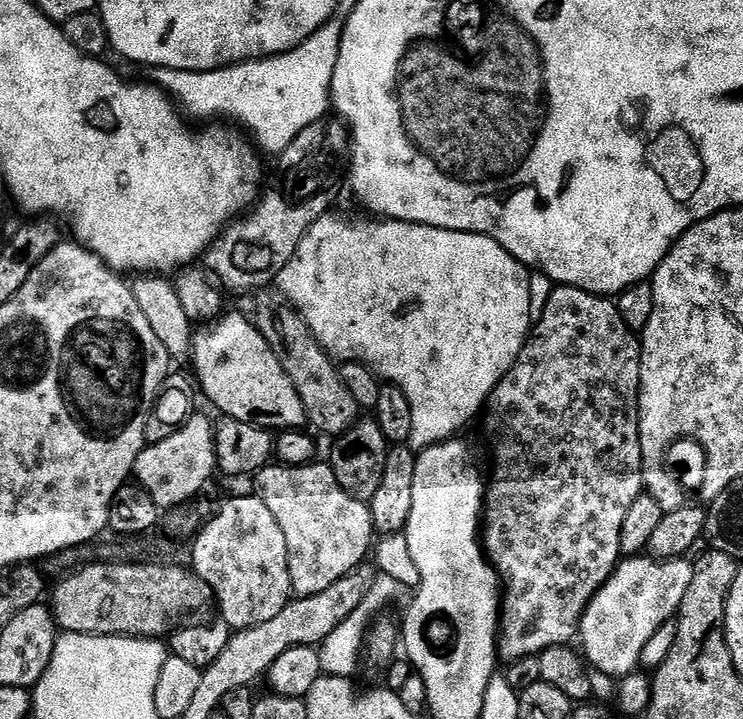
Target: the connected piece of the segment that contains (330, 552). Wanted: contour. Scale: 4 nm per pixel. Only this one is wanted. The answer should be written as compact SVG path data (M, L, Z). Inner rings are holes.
M313 462L301 468L272 467L265 466L255 473L254 492L270 510L286 540L292 592L297 597L313 596L365 563L364 555L369 555L374 544L370 512L363 503L341 491L327 463Z

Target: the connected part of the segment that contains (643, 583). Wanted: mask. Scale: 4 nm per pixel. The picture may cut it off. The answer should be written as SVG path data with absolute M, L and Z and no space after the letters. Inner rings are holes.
M684 558L621 559L608 581L594 594L580 619L578 644L582 649L583 659L595 671L615 678L635 673L642 646L646 646L646 642L654 638L658 629L679 613L691 577L692 564Z

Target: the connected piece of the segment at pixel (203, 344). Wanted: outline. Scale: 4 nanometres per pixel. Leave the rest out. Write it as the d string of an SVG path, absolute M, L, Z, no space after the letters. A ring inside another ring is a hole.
M238 313L221 315L211 325L195 333L190 349L190 365L196 371L196 380L204 391L204 396L217 408L217 413L234 418L238 422L253 424L269 430L296 430L302 424L302 409L300 399L290 382L288 375L280 369L280 364L268 348L267 342L251 319L248 320Z

